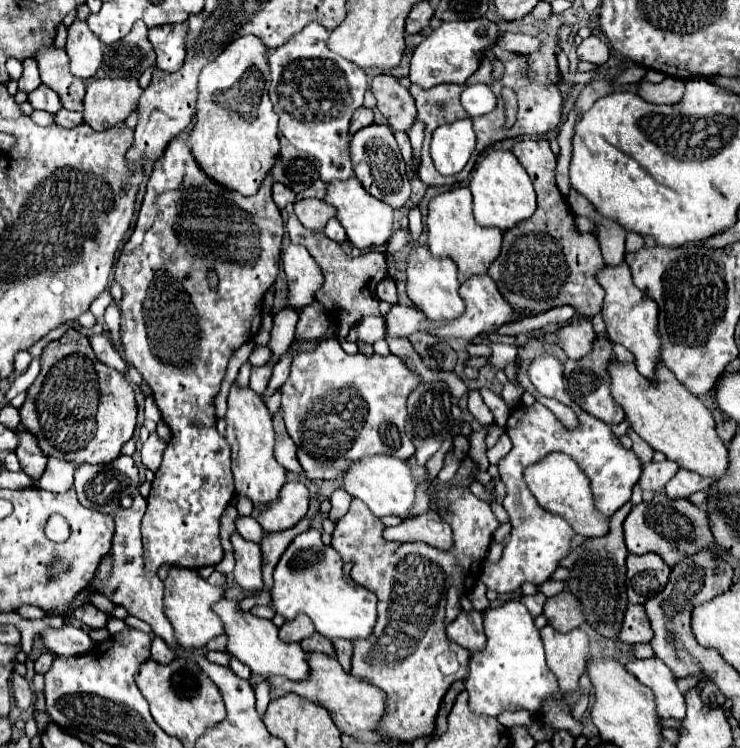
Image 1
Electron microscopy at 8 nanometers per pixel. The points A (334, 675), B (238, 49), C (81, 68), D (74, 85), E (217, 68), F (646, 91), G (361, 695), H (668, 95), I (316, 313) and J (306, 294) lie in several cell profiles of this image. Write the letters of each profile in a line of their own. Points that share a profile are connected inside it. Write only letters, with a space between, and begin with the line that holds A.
A G
B E
C
D
F H
I
J

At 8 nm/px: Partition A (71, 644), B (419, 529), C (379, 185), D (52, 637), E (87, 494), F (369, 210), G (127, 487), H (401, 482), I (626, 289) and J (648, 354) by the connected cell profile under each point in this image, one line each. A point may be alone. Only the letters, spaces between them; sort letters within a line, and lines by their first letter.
A D
B
C
E G
F
H
I J

